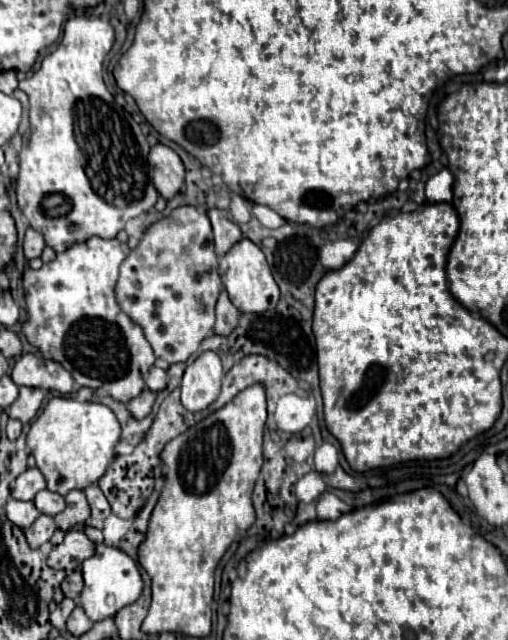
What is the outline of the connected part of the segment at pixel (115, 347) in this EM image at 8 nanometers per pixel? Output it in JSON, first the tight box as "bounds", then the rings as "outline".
{"bounds":[22,237,156,401],"outline":[[[92,237],[92,239],[86,239],[84,243],[76,243],[72,245],[68,251],[64,253],[58,253],[56,259],[52,263],[44,263],[38,271],[34,269],[26,269],[24,275],[22,275],[22,287],[24,287],[24,299],[26,299],[26,315],[28,319],[22,323],[22,333],[24,337],[28,339],[30,345],[34,345],[46,359],[56,359],[70,375],[72,379],[80,385],[80,387],[88,387],[88,389],[104,389],[110,397],[114,397],[116,401],[130,401],[132,397],[136,397],[142,389],[144,389],[144,377],[148,373],[148,369],[154,365],[156,357],[154,357],[154,351],[150,347],[150,343],[146,341],[140,325],[136,325],[116,303],[114,299],[114,287],[116,287],[116,281],[118,281],[118,269],[120,269],[120,263],[126,259],[126,255],[130,253],[130,247],[126,243],[120,243],[118,239],[100,239],[100,237]]]}

